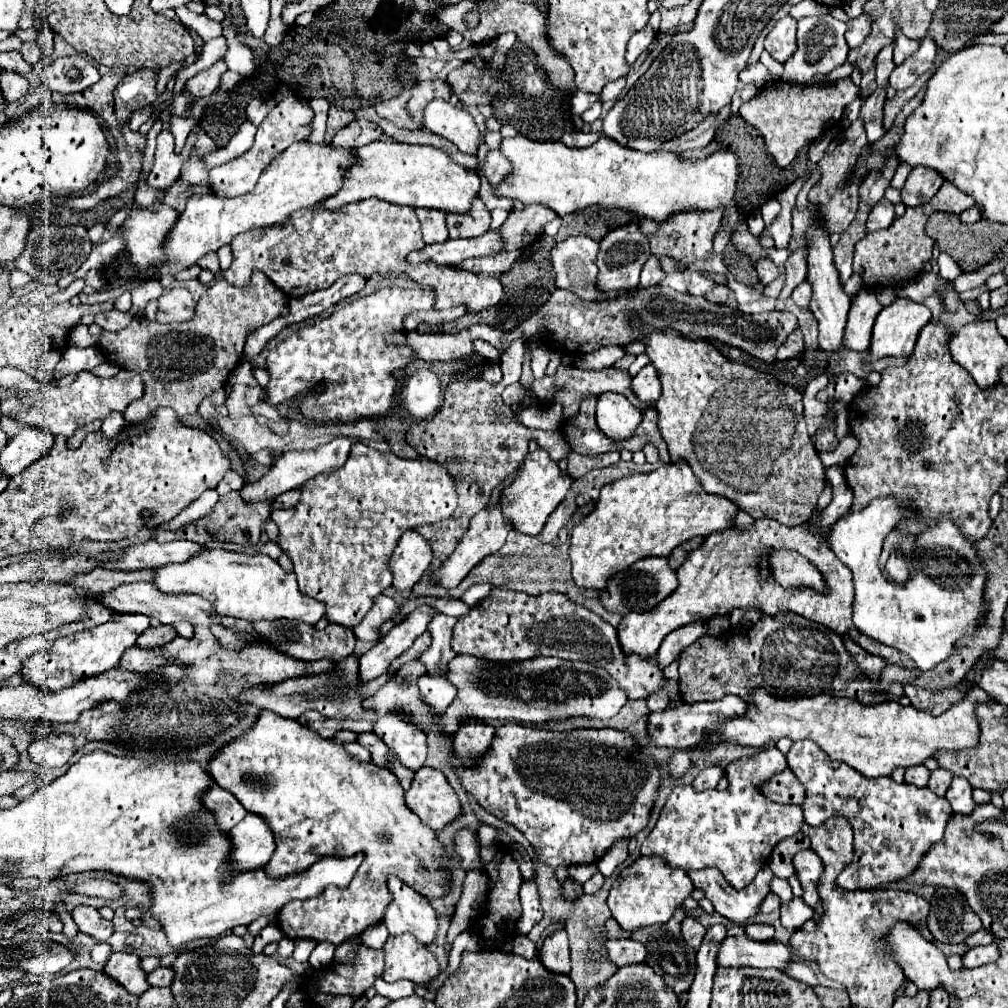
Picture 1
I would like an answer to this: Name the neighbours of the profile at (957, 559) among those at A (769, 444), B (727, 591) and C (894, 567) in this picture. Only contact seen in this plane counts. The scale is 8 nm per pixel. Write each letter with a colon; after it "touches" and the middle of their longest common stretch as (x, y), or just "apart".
A: touches (809, 518)
B: touches (854, 597)
C: touches (896, 581)

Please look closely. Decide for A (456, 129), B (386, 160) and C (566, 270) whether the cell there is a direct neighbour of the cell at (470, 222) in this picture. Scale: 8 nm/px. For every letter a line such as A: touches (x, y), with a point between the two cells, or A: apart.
A: apart
B: touches (463, 212)
C: apart

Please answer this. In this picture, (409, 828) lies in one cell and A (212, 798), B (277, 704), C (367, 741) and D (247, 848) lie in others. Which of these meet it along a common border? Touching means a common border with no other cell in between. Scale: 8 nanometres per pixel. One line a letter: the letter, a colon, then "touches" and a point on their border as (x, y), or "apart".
A: touches (234, 796)
B: touches (280, 714)
C: touches (378, 765)
D: touches (270, 830)

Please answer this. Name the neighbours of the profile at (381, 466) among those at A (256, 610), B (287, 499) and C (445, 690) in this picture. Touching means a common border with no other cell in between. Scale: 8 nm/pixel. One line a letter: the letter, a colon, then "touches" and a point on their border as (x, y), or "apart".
A: touches (309, 595)
B: touches (295, 504)
C: apart

